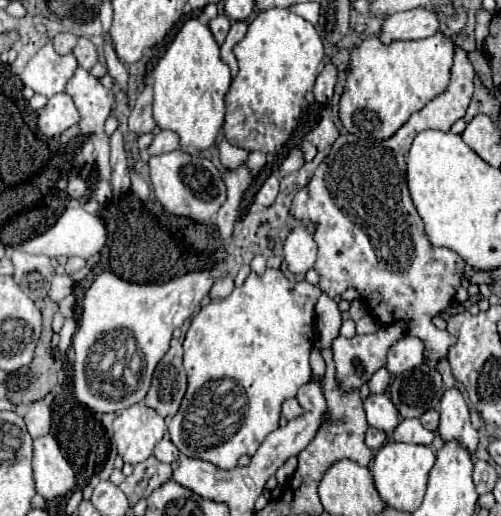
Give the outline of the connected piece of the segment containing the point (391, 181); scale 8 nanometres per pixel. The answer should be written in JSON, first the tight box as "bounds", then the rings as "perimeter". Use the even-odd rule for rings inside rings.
{"bounds":[290,48,474,362],"perimeter":[[[456,48],[452,80],[446,92],[428,102],[422,110],[414,112],[410,120],[388,140],[362,140],[356,134],[342,134],[330,154],[320,162],[312,180],[298,190],[292,200],[290,216],[302,222],[316,224],[314,240],[318,244],[318,260],[314,270],[320,276],[320,288],[330,296],[340,296],[348,288],[356,288],[362,296],[370,316],[378,320],[380,326],[388,326],[398,320],[408,320],[406,332],[422,340],[426,348],[426,360],[438,362],[448,356],[448,350],[454,346],[454,336],[446,330],[438,330],[432,324],[432,318],[440,316],[454,302],[454,294],[464,278],[464,260],[450,248],[434,248],[424,232],[424,224],[412,204],[408,186],[406,186],[406,158],[414,136],[426,128],[438,128],[448,132],[450,126],[466,114],[474,92],[474,68],[464,48]]]}

